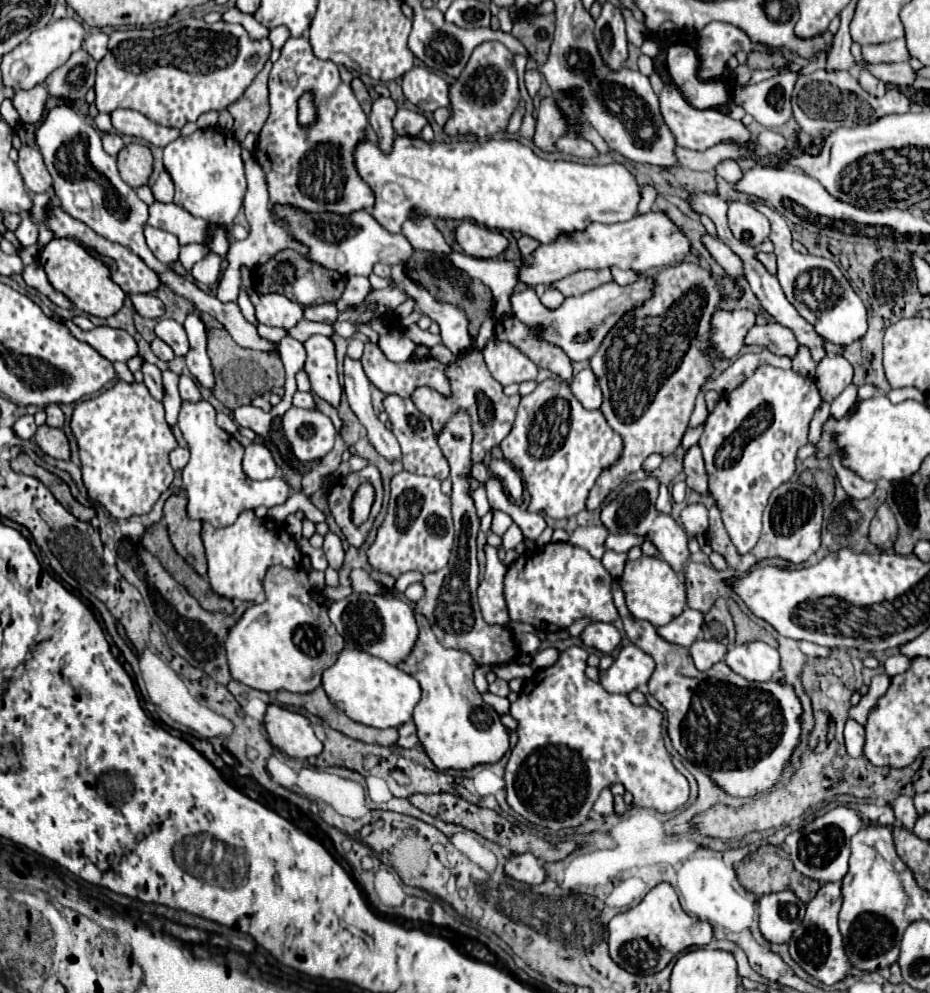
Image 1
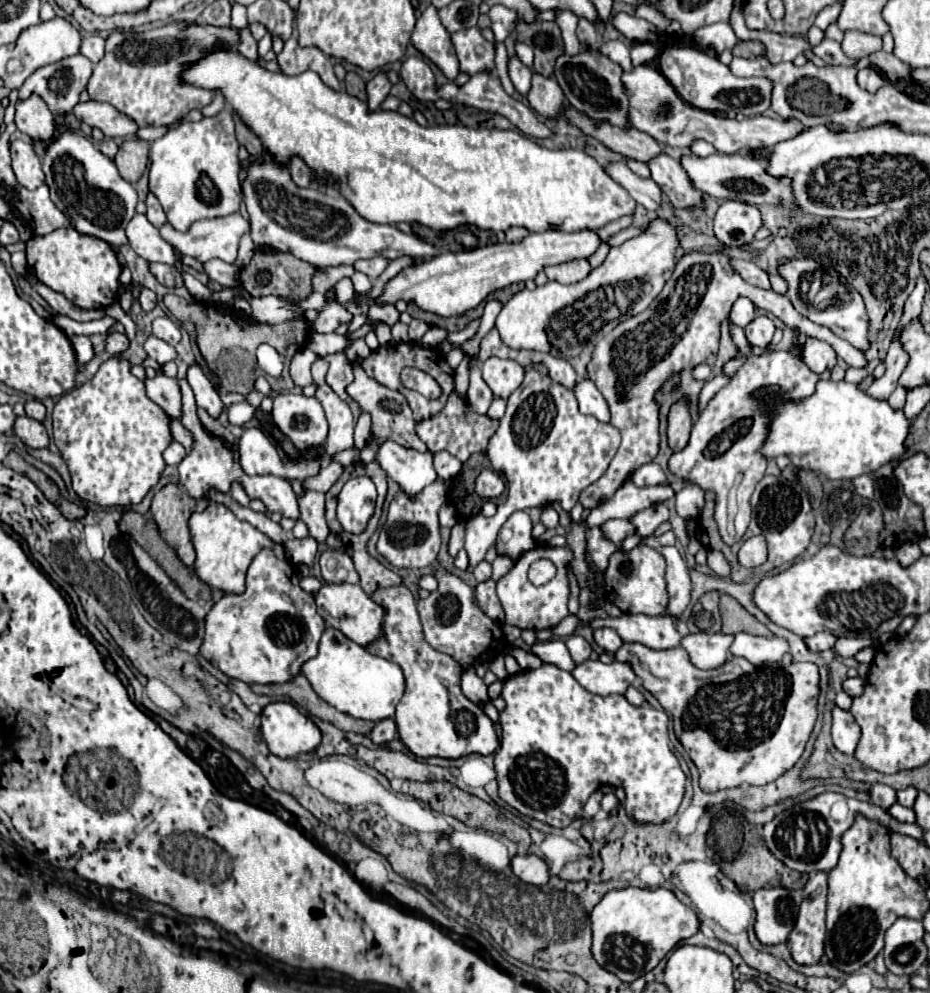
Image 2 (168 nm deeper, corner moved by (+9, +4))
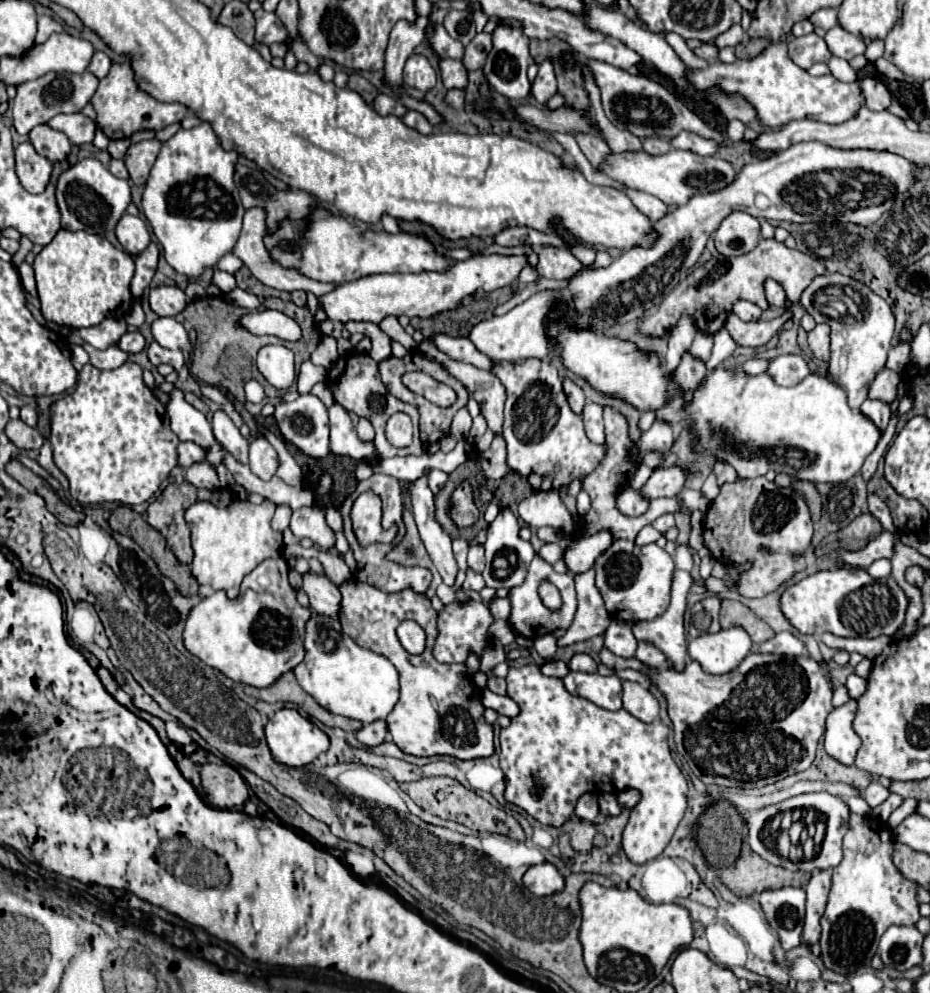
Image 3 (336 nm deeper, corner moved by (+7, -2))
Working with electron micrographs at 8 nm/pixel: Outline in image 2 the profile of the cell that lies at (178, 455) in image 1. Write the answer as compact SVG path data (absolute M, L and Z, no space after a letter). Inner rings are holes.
M173 441L173 443L165 449L165 453L163 453L167 465L179 465L181 459L183 459L183 455L185 455L185 449L183 449L183 445L177 443L177 441Z

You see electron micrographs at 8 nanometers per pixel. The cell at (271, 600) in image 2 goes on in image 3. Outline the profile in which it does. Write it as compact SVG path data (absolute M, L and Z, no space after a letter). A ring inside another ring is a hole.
M283 557L265 559L259 563L241 583L241 593L237 599L229 599L223 591L215 591L213 595L201 599L185 621L183 629L183 645L189 653L199 657L209 667L221 671L225 677L253 687L265 687L277 681L277 677L285 671L295 669L303 657L303 639L305 639L305 621L311 617L309 609L301 607L295 599L295 591L287 581L287 561Z

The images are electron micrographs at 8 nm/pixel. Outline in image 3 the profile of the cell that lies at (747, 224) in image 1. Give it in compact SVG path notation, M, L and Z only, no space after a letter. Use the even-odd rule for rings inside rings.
M733 211L715 231L715 247L725 257L737 257L749 253L757 245L759 237L759 221L749 217L749 213Z

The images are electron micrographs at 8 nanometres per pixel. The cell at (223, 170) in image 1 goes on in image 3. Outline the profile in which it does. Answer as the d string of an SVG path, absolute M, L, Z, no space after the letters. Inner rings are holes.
M201 123L193 129L179 129L171 139L167 139L159 151L159 157L149 173L145 191L143 191L143 213L149 221L159 245L165 251L167 263L187 277L199 277L207 267L215 267L217 261L233 251L239 233L241 233L241 219L243 219L243 205L239 199L239 191L233 181L237 163L237 153L225 151L217 135L213 133L209 123Z

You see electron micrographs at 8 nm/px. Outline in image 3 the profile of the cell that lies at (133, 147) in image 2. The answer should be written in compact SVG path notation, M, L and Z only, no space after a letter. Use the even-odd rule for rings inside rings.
M157 139L141 141L141 143L135 143L127 149L127 155L123 161L125 161L129 175L131 175L131 181L135 185L143 185L147 181L159 149L161 149L161 141L157 141Z

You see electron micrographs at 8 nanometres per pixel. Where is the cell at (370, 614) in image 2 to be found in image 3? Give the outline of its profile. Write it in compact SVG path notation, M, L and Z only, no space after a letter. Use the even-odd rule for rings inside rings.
M313 571L305 573L301 589L309 595L311 607L319 615L329 615L329 617L337 619L337 609L339 609L339 603L341 603L341 595L337 593L337 585L331 583L327 575L313 573Z

